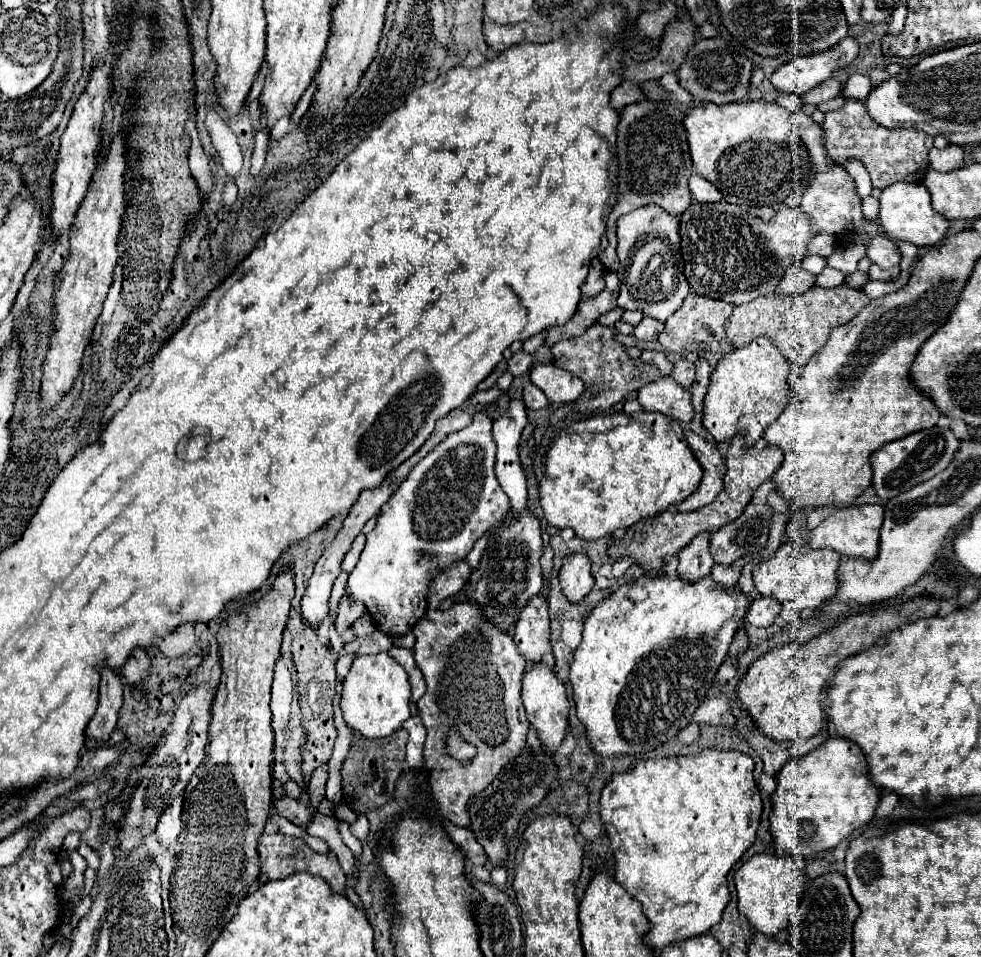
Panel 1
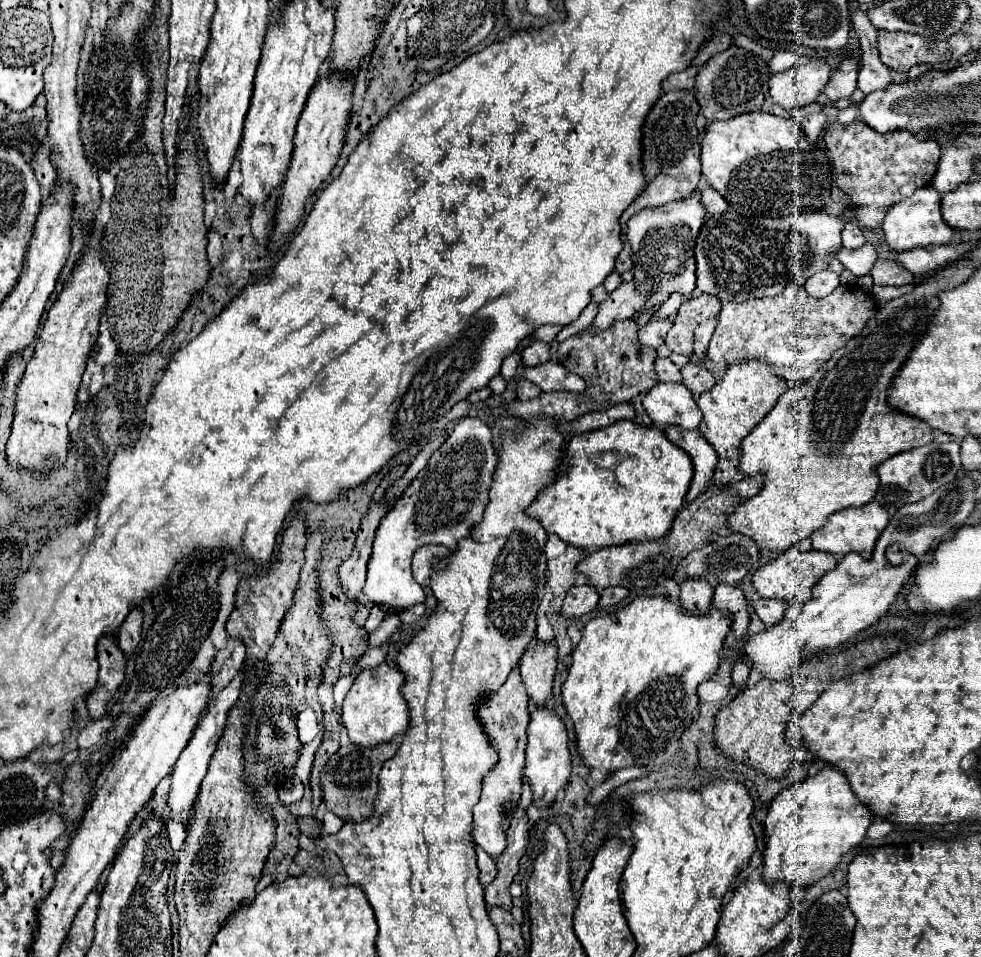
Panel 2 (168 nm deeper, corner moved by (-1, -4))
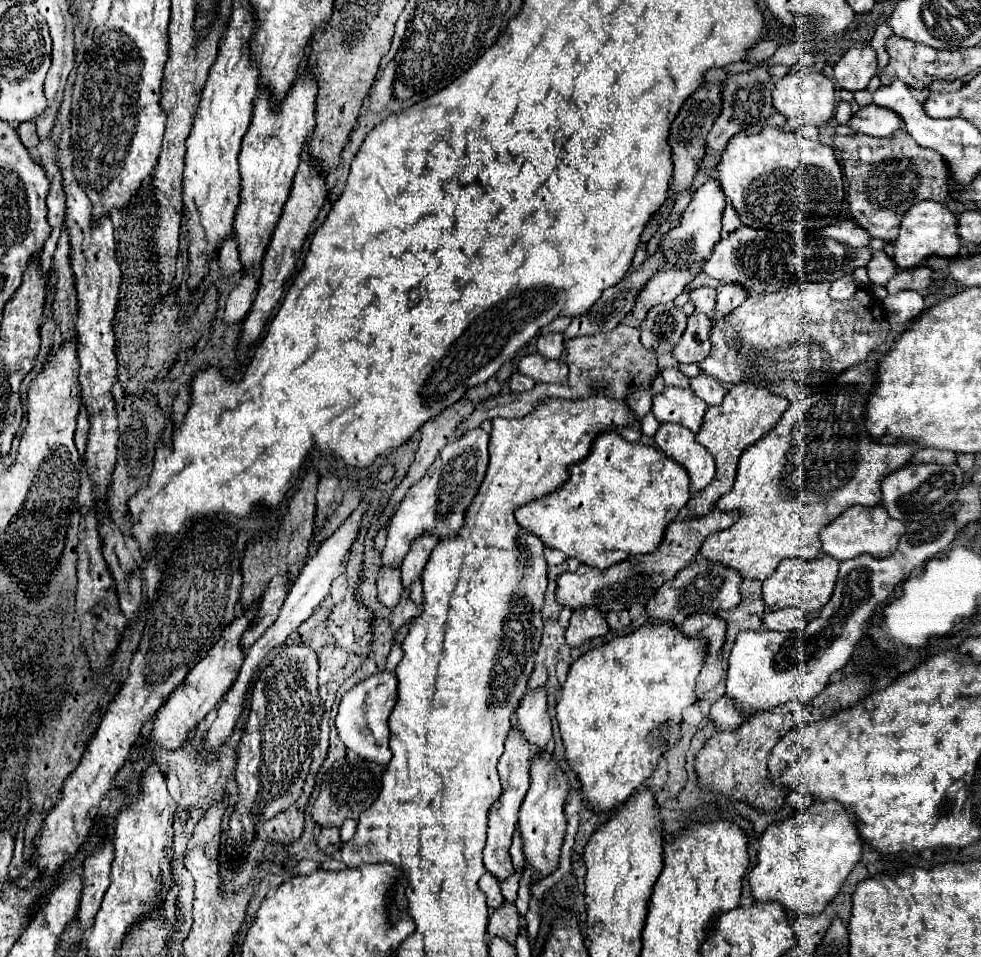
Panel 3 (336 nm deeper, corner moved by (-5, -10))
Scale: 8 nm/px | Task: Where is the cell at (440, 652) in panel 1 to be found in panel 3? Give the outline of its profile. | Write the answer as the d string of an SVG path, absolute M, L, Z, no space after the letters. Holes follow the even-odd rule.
M512 728L512 732L509 732L505 742L504 756L498 762L498 776L502 782L502 794L500 794L498 802L492 806L492 812L488 816L488 842L484 848L484 866L498 880L506 880L514 872L508 848L512 844L512 834L518 824L518 808L528 792L530 758L532 758L532 750L528 748L528 744L524 744L524 740L520 740L520 732L516 732L516 728Z

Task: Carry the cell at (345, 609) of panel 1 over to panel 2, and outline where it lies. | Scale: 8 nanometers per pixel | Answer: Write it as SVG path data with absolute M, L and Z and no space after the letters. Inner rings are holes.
M378 500L370 512L362 518L362 528L358 532L358 540L356 546L350 554L350 558L346 562L340 564L340 584L344 588L344 594L350 600L358 600L362 598L362 586L364 586L364 572L366 572L366 564L370 558L370 550L372 550L372 540L374 540L374 532L380 524L380 520L384 518L384 514L388 512L384 500Z

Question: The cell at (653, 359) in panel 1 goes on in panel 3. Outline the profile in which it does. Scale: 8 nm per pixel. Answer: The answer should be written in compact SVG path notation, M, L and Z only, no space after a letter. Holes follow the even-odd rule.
M666 368L660 372L660 376L664 378L666 386L680 386L680 388L690 386L690 378L686 374L682 374L678 368Z

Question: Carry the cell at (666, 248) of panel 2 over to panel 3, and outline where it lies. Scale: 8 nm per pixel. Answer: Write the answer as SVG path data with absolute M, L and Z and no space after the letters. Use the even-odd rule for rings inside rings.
M710 178L708 182L704 182L692 196L690 206L684 210L682 222L678 228L670 230L660 246L664 248L664 252L672 252L672 256L668 256L668 266L672 264L688 264L688 260L700 260L700 256L704 256L704 260L712 254L714 244L720 240L720 230L722 230L722 212L726 206L726 196L720 188L720 182Z

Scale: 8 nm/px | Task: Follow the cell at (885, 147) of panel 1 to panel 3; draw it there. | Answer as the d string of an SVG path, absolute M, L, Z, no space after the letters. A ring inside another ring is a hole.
M904 130L890 138L872 138L866 134L836 136L832 146L848 182L850 214L872 238L896 240L900 220L912 204L922 200L946 202L948 198L948 166L944 158L938 152L920 148Z

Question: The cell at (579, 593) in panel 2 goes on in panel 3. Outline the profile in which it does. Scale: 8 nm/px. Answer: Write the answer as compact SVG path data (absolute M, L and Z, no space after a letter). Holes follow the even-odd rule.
M584 608L572 614L564 638L570 644L570 648L578 648L588 640L604 636L606 632L608 632L608 624L602 618L602 614L596 612L596 608Z

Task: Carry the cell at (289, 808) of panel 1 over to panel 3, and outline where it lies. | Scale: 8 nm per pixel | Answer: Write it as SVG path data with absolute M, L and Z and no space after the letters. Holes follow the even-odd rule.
M322 828L320 838L318 838L318 848L324 850L326 854L334 856L336 852L340 852L342 848L342 840L340 840L340 828Z

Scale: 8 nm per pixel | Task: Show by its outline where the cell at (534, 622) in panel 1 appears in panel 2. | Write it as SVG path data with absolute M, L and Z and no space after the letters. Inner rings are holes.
M538 638L532 640L532 646L524 652L520 660L520 672L534 706L544 706L546 698L552 692L552 678L558 664L558 648L556 640L540 642Z

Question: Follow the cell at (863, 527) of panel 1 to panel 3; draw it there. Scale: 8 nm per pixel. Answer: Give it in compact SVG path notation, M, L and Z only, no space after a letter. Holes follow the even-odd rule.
M852 506L844 514L840 514L834 522L830 522L820 530L820 540L822 540L822 550L840 562L856 558L860 554L886 558L898 548L898 540L904 532L906 532L904 524L900 520L892 520L882 506L872 506L872 508Z

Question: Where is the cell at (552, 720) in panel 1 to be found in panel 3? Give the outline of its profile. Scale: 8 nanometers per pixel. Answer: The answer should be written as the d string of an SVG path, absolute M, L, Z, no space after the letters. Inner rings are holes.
M534 756L530 768L530 788L520 806L520 836L522 836L522 852L528 866L534 870L532 884L550 876L560 864L560 848L564 844L566 834L566 816L564 816L564 800L568 796L568 778L562 770L558 770L556 762L548 756Z

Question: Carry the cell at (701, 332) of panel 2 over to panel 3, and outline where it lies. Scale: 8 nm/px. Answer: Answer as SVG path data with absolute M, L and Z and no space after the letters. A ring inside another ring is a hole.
M734 282L728 284L720 284L718 286L718 302L716 302L716 312L718 316L724 316L728 312L732 312L736 306L740 306L744 300L748 298L748 292Z

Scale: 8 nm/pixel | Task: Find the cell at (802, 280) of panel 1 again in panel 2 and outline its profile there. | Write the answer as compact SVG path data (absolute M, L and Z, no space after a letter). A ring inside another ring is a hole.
M824 270L824 272L818 272L818 274L810 276L810 278L806 280L804 288L806 288L806 292L808 292L812 298L824 298L824 296L828 296L838 284L840 284L838 274Z

